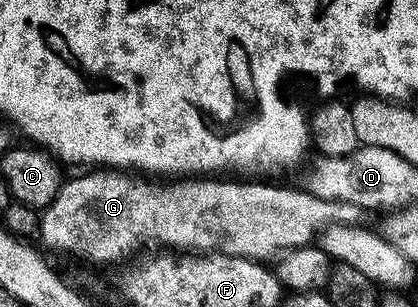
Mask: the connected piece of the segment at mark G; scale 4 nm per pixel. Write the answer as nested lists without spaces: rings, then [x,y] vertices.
[[[93,169],[88,174],[84,174],[82,176],[78,176],[72,180],[67,179],[63,181],[63,184],[59,188],[57,192],[56,198],[53,200],[52,203],[46,209],[43,209],[41,216],[39,217],[39,239],[43,240],[43,242],[50,248],[54,250],[64,250],[70,254],[76,254],[78,256],[82,256],[96,264],[118,264],[121,265],[123,262],[129,261],[131,257],[135,255],[133,254],[134,251],[137,250],[138,247],[141,246],[145,240],[155,240],[156,243],[162,244],[158,246],[165,246],[167,249],[170,250],[189,250],[191,253],[194,254],[205,254],[208,252],[223,252],[224,254],[228,254],[229,256],[243,256],[244,258],[248,258],[249,260],[256,260],[259,262],[270,262],[273,261],[275,258],[281,257],[283,254],[290,252],[294,248],[304,248],[307,247],[321,233],[323,230],[330,227],[332,224],[353,224],[355,226],[361,225],[363,223],[362,216],[364,216],[363,209],[357,208],[356,206],[352,206],[351,204],[345,204],[344,202],[336,202],[335,200],[325,200],[324,198],[316,198],[312,195],[311,192],[307,192],[303,190],[301,187],[298,188],[281,188],[278,184],[237,184],[237,179],[234,178],[178,178],[175,179],[173,182],[158,182],[162,184],[153,184],[153,179],[150,178],[143,178],[141,175],[138,174],[127,174],[125,171],[122,170],[101,170],[101,169]]]

